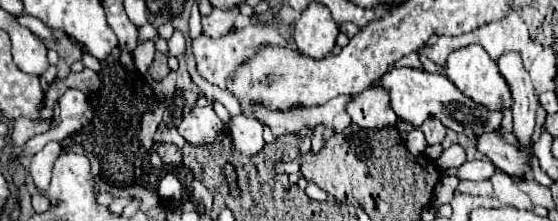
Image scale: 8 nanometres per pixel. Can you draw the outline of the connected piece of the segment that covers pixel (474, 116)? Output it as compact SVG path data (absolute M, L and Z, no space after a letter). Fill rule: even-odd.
M390 67L374 85L388 91L390 107L398 119L410 121L414 127L420 127L428 117L434 117L440 119L444 127L472 139L482 131L496 131L502 121L502 113L490 113L490 109L482 109L482 105L462 95L458 87L440 73L428 73L414 67Z

